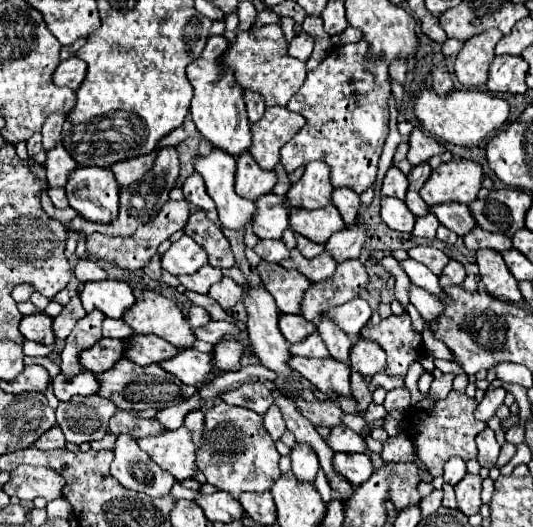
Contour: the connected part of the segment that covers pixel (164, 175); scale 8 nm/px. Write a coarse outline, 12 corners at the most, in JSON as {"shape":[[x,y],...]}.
{"shape":[[162,147],[154,167],[120,193],[110,225],[76,217],[86,235],[132,235],[168,201],[180,175],[176,147]]}

